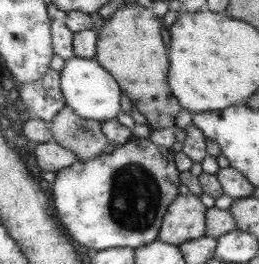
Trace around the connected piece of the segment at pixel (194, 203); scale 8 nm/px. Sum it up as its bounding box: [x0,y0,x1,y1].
[158,194,205,246]

